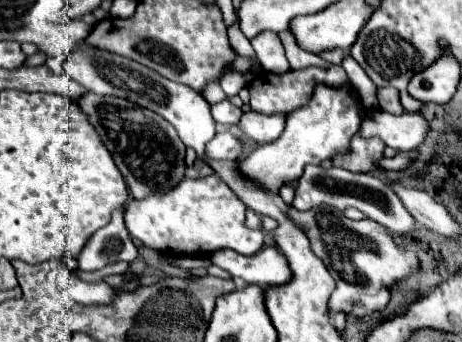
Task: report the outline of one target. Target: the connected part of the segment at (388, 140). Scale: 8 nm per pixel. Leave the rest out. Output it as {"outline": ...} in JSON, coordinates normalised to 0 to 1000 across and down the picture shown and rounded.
{"outline":[[[794,325],[777,395],[790,406],[820,401],[838,430],[859,442],[903,436],[920,406],[929,360],[907,330],[877,325],[872,336],[846,336],[833,325]]]}

